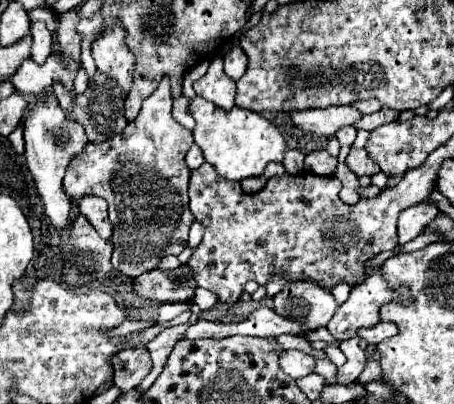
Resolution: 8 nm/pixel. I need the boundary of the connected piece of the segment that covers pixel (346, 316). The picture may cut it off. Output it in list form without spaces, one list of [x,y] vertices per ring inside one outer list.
[[[374,266],[374,268],[368,272],[366,282],[364,282],[362,286],[352,288],[350,298],[338,308],[338,312],[336,312],[334,318],[330,320],[330,324],[328,324],[330,334],[332,334],[336,340],[354,338],[358,328],[368,328],[368,326],[378,324],[378,322],[380,322],[380,314],[378,314],[380,306],[382,306],[382,304],[388,304],[388,302],[396,302],[396,298],[400,300],[400,304],[402,304],[402,302],[412,302],[412,300],[414,300],[412,294],[410,294],[404,286],[402,286],[402,290],[396,288],[396,292],[394,292],[394,288],[390,288],[390,286],[386,284],[386,280],[382,278],[382,268],[380,268],[380,266]]]

